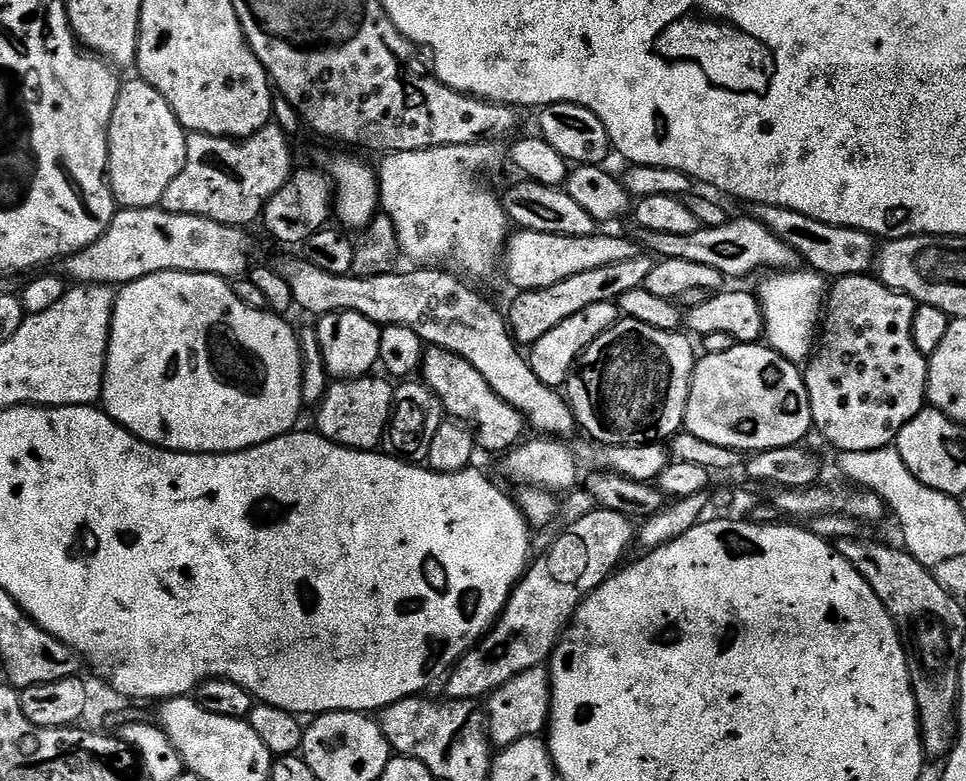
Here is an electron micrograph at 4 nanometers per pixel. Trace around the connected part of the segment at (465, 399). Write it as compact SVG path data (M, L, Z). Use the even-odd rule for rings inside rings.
M429 347L422 361L423 372L423 383L442 402L445 413L451 419L462 420L471 426L476 434L476 443L483 451L485 448L488 452L504 454L521 443L525 435L523 432L526 432L526 417L514 410L514 406L498 398L498 394L490 390L486 378L482 378L482 374L478 374L478 370L474 370L466 358L444 348Z

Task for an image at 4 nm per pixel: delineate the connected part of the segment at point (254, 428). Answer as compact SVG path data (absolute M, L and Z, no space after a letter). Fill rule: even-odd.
M159 272L158 274L150 274L146 278L138 278L134 282L123 285L116 293L116 305L112 311L112 329L110 330L110 342L108 343L106 366L104 367L104 385L100 391L103 411L108 413L111 420L118 422L130 434L137 436L138 439L159 448L165 448L171 452L245 452L246 449L258 446L262 442L270 442L274 438L284 436L287 432L293 431L297 427L296 419L299 418L300 412L302 412L303 382L303 360L301 359L298 332L296 328L292 329L284 320L287 319L283 315L271 310L263 312L262 310L254 310L250 306L246 306L246 302L242 302L242 298L238 298L238 294L232 289L231 283L225 277L211 276L205 272Z

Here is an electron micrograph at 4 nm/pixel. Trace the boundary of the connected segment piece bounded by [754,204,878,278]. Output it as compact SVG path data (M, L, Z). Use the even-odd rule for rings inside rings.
M769 204L755 205L754 216L775 236L782 238L782 242L786 242L790 250L797 252L801 261L811 271L819 273L824 278L863 276L873 271L878 255L878 244L867 232L818 222L814 218L806 218L806 214L798 214L789 208L775 208Z

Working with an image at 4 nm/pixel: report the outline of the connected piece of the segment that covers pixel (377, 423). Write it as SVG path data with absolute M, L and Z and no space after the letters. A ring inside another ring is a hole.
M369 374L356 380L336 380L329 383L324 400L314 412L315 431L330 442L340 444L343 448L354 448L357 452L379 449L386 440L394 395L393 385L388 385L389 381L384 380L379 380L376 374Z

